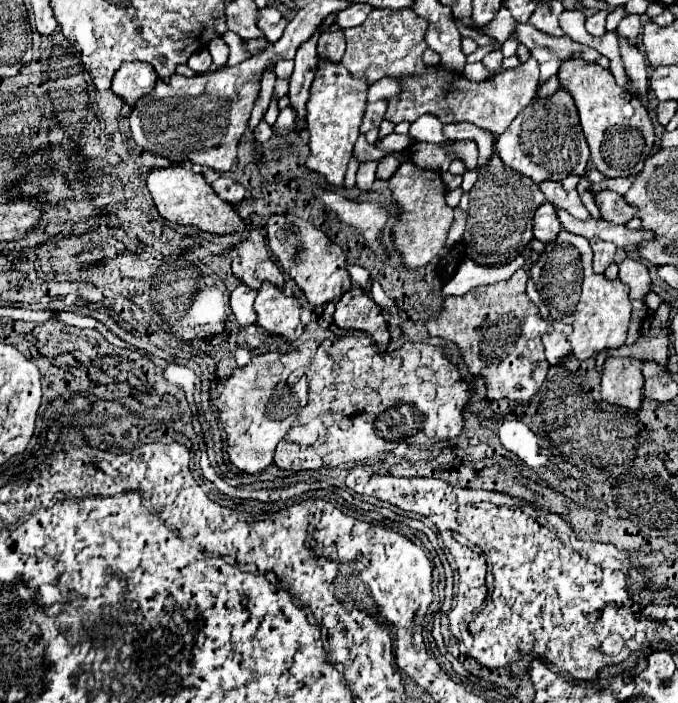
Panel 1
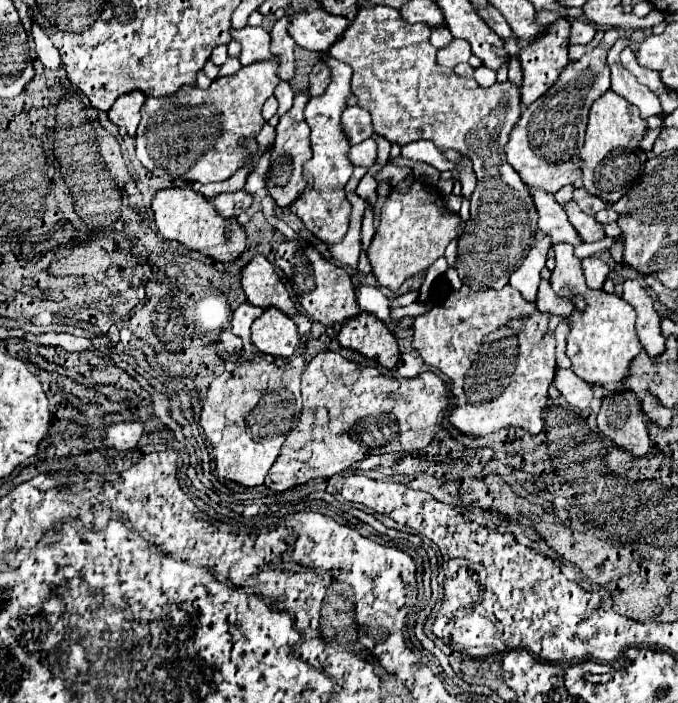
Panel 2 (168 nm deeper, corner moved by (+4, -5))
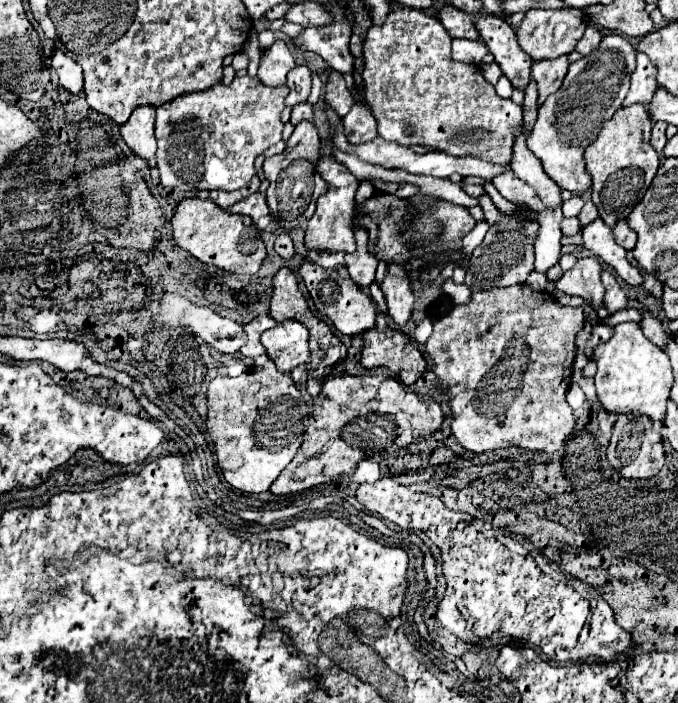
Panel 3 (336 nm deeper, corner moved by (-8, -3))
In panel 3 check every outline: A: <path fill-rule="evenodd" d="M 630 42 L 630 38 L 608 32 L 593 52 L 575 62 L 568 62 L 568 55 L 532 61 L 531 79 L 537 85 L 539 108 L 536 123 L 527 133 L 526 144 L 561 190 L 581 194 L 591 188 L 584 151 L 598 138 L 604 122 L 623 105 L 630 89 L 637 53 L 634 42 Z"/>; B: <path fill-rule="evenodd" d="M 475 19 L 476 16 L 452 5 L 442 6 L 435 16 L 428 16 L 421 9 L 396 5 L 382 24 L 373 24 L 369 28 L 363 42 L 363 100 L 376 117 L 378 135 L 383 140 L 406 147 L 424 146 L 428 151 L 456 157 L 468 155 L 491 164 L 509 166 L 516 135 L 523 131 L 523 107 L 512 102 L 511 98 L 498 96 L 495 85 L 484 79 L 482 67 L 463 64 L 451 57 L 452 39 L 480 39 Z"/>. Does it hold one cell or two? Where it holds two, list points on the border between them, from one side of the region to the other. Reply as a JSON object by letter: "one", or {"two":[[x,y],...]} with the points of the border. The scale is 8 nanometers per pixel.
{"A":{"two":[[571,63],[559,88],[539,105]]},"B":{"two":[[434,16],[443,27],[452,38]]}}

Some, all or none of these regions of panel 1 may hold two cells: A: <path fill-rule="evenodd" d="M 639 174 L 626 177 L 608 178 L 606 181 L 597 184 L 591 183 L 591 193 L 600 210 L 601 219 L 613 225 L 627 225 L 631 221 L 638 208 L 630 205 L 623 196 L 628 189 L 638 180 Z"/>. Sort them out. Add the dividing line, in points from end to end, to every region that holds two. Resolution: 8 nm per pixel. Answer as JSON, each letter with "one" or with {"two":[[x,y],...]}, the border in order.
{"A":{"two":[[594,194],[600,189],[610,188],[622,195]]}}

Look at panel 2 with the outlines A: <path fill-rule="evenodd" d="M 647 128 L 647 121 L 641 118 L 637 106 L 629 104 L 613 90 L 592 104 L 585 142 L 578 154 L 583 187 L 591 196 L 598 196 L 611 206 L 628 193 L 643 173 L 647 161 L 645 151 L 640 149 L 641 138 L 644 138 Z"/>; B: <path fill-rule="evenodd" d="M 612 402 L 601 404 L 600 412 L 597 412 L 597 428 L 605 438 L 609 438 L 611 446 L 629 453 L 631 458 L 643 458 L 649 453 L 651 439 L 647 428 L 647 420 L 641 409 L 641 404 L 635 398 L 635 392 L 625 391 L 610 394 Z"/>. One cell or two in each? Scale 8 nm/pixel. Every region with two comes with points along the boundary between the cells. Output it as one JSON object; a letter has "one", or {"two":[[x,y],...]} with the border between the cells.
{"A":"one","B":"one"}

